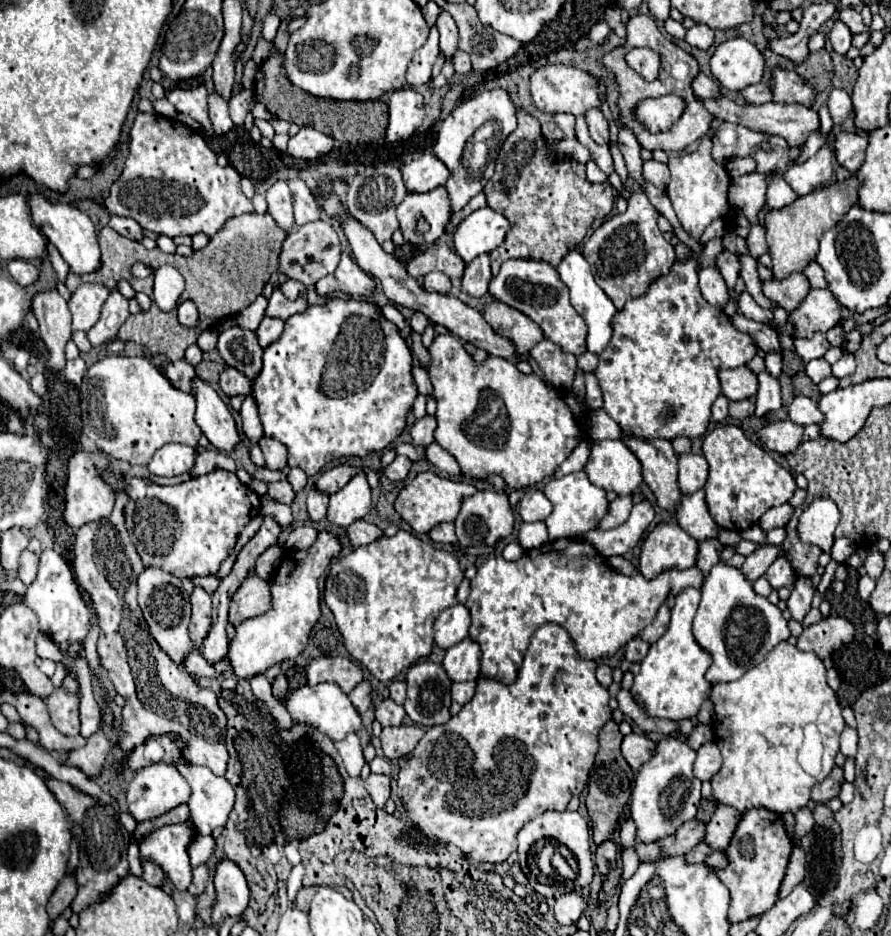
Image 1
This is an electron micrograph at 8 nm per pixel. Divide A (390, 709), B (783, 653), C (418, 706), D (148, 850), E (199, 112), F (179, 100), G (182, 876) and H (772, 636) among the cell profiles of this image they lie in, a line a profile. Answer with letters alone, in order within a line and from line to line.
A
B
C
D G
E F
H

